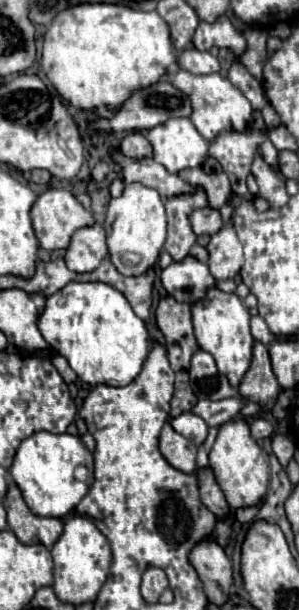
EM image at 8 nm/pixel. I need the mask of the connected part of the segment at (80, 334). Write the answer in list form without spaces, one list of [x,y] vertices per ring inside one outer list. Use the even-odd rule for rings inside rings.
[[[69,283],[61,291],[47,297],[45,313],[39,317],[39,331],[43,339],[63,355],[71,369],[89,385],[111,385],[111,387],[125,387],[129,385],[143,369],[143,363],[149,355],[149,333],[145,321],[139,319],[129,301],[107,283]]]

